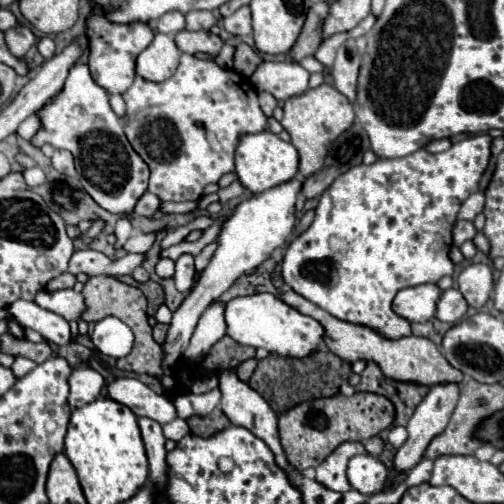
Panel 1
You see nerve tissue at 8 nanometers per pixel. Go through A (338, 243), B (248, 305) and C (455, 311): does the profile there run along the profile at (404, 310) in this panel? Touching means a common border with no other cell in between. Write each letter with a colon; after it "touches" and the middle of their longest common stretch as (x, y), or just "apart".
A: touches (403, 289)
B: apart
C: touches (436, 303)

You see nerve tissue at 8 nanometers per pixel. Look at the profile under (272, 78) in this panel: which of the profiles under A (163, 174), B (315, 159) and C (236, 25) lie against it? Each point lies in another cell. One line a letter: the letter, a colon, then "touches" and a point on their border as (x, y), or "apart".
A: touches (251, 85)
B: touches (296, 95)
C: apart

